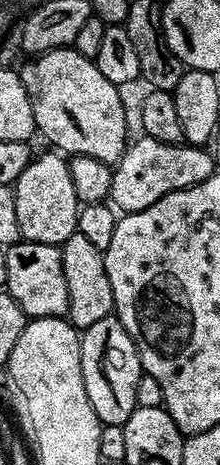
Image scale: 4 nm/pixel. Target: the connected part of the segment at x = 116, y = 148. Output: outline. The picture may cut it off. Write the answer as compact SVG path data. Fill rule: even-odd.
M72 47L39 53L27 60L20 76L24 91L32 103L34 128L51 141L55 150L79 157L88 155L113 166L124 155L126 137L126 105L119 86L108 83L93 60L80 55Z

